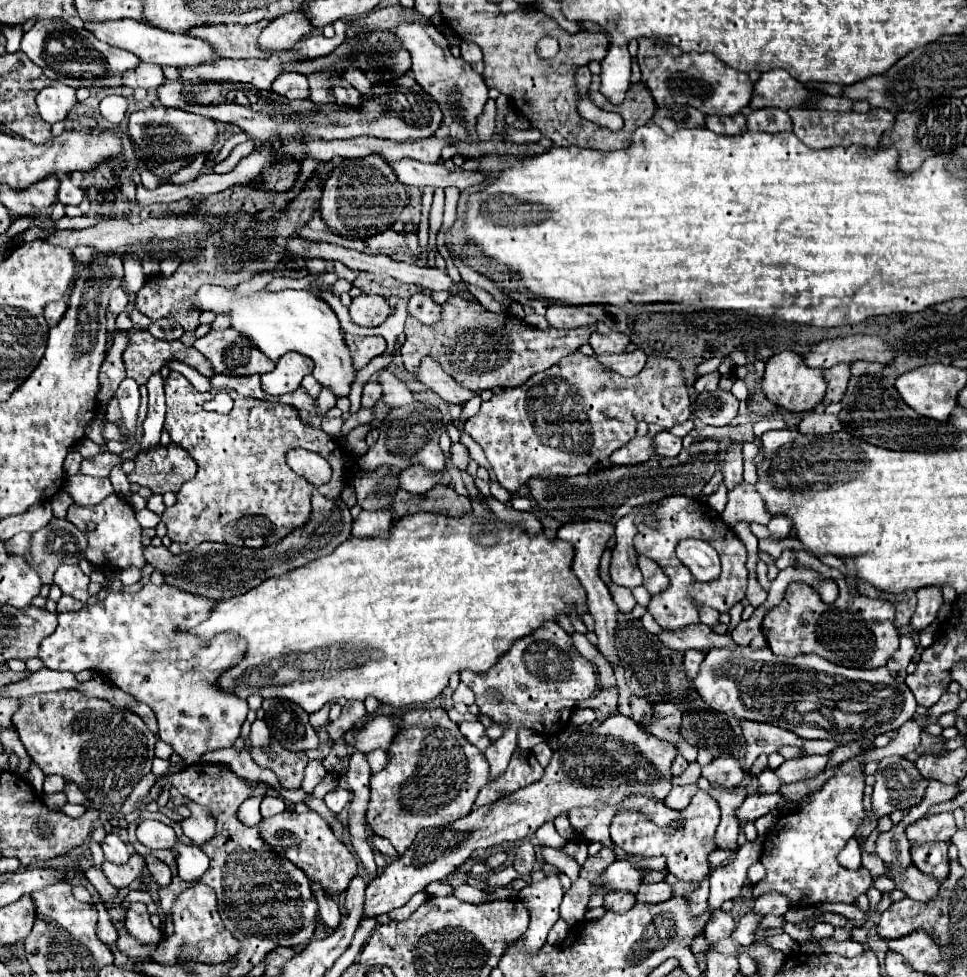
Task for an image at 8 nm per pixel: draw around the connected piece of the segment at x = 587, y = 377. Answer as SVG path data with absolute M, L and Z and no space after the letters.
M579 351L563 357L555 367L541 371L527 379L521 387L509 387L495 393L485 401L475 417L465 423L465 433L483 447L497 481L507 491L517 491L531 477L569 477L591 471L597 463L629 443L635 437L637 423L657 423L671 429L689 419L689 391L683 371L677 361L663 357L649 357L643 371L635 377L623 377L603 367L595 357L581 355Z

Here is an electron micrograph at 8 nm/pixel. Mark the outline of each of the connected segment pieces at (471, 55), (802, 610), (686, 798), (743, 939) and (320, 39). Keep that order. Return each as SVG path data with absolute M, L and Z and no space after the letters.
M463 40L459 46L461 57L469 64L483 60L483 53L475 43Z
M797 551L797 565L809 567L819 573L823 581L831 579L839 587L839 597L833 603L823 603L819 593L807 583L791 583L783 601L767 611L763 619L763 635L775 655L795 657L799 653L817 653L837 665L855 669L877 669L899 649L899 631L895 627L895 607L885 599L869 599L851 595L845 577L839 569L823 565L819 559Z
M697 785L673 787L673 789L671 789L671 793L665 797L665 803L667 803L667 807L681 811L681 809L685 809L685 807L689 805L691 797L693 797L697 791L699 791L699 787L697 787Z
M747 913L747 915L743 915L741 917L741 921L739 921L739 925L737 925L737 929L735 929L735 933L731 935L737 943L753 943L755 941L755 929L759 927L759 923L761 923L761 919L763 919L763 915L759 915L759 913Z
M339 19L339 21L333 23L335 33L337 33L335 37L329 39L323 35L312 35L309 38L297 42L297 45L293 49L289 49L289 51L293 55L299 55L301 61L313 61L313 59L325 57L333 53L343 43L345 25L347 25L347 19Z

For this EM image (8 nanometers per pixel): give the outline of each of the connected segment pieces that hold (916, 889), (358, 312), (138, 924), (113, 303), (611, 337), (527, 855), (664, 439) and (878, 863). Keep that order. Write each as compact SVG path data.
M909 867L907 871L901 871L901 873L887 869L887 877L891 877L897 883L897 887L907 893L907 897L915 901L925 901L925 903L933 901L941 887L939 881L921 873L917 867Z
M361 293L359 297L353 299L349 313L351 313L353 323L357 323L357 325L379 327L381 323L385 323L385 319L389 315L393 315L393 309L391 309L389 299L385 299L385 297Z
M132 911L127 913L125 926L131 931L139 941L143 943L151 943L151 941L161 941L161 931L155 929L149 921L149 915L137 915Z
M117 287L113 293L111 293L111 301L109 301L109 311L119 315L123 309L127 307L127 295L123 293L121 287Z
M593 331L591 337L589 337L589 345L593 347L595 355L601 355L601 353L623 353L625 347L629 345L629 339L627 339L627 335L615 333L615 331L607 331L607 333Z
M525 839L515 849L515 863L513 863L513 867L515 867L515 871L519 875L525 875L525 873L531 873L533 871L535 861L537 861L537 857L535 857L535 845L533 845L531 839Z
M661 431L655 437L655 453L663 457L675 457L681 451L681 437L671 435L669 431Z
M862 852L862 866L869 869L869 873L871 873L873 879L883 877L885 865L883 865L883 861L881 861L879 857L875 857L875 855L867 855L866 852Z

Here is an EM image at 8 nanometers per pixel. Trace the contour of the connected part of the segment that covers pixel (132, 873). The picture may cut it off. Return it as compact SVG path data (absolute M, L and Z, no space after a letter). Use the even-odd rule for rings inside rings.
M133 855L129 863L123 863L123 865L107 863L107 861L101 865L107 881L117 889L129 887L133 881L137 881L143 873L143 867L145 867L145 859L141 855Z

